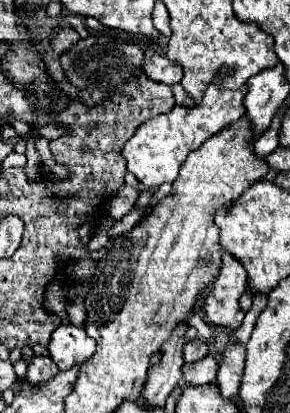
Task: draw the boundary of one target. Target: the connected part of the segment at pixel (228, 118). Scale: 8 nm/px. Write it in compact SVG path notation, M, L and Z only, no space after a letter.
M208 86L202 94L202 102L192 108L172 108L172 112L150 118L142 126L138 126L136 134L126 142L122 156L126 160L128 172L136 176L140 184L144 184L148 190L154 190L162 186L164 182L174 182L178 176L180 166L184 164L186 156L192 150L198 150L210 136L226 130L232 122L240 120L244 116L244 92L240 90L220 90L216 86Z

